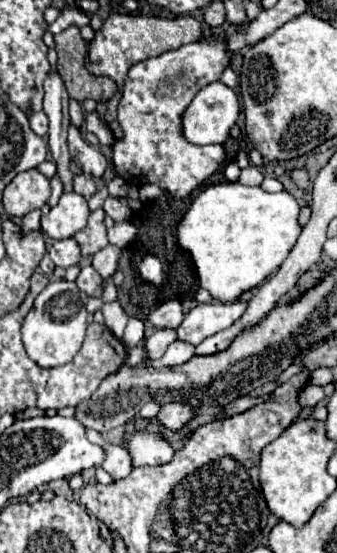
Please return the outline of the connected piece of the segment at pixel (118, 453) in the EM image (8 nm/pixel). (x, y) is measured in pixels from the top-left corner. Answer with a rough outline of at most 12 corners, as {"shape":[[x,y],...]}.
{"shape":[[88,429],[88,441],[106,449],[102,469],[114,479],[134,469],[130,453]]}

